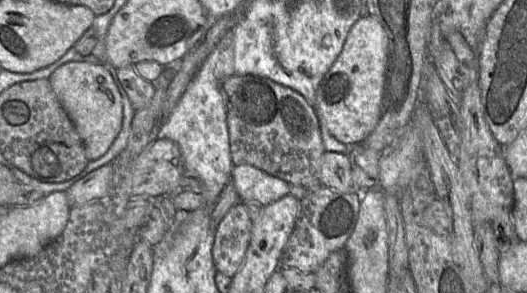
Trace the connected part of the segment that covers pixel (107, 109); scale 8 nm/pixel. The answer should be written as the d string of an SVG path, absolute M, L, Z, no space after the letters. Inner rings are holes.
M70 61L58 67L49 81L60 104L72 121L89 161L100 158L109 149L122 125L120 94L103 64Z

